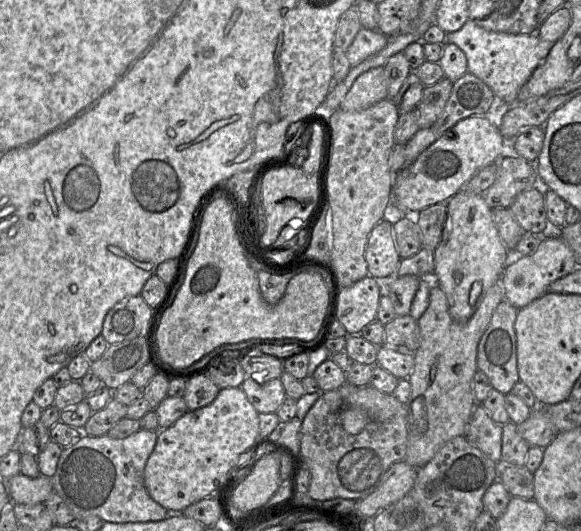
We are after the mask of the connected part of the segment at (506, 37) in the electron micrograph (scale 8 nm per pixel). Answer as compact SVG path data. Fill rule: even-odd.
M468 20L462 28L446 35L446 42L457 45L466 55L468 72L480 78L493 91L496 99L501 104L512 105L517 101L517 96L522 86L531 77L534 70L546 59L554 43L542 39L534 34L511 34L487 30L474 21Z

